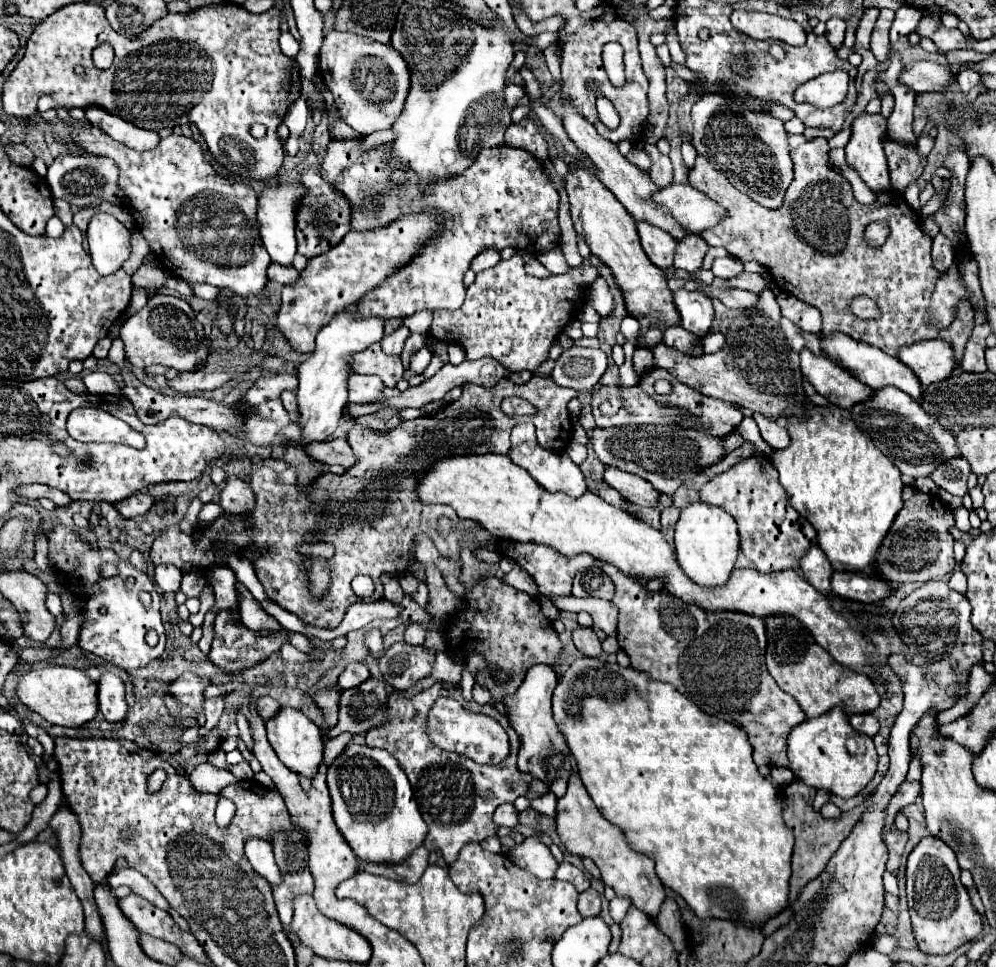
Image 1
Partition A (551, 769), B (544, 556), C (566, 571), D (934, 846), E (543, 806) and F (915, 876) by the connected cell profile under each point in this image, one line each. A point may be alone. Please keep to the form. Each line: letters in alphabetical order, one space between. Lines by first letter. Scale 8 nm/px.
A
B C
D F
E

